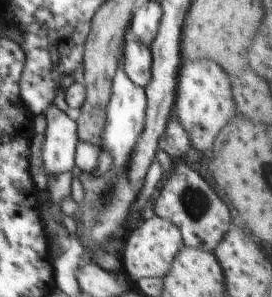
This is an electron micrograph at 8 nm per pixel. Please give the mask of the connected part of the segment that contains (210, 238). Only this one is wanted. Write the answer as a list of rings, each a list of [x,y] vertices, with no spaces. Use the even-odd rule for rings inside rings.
[[[175,162],[167,182],[163,184],[161,196],[155,202],[155,214],[158,217],[170,220],[181,231],[184,245],[199,250],[214,252],[217,244],[229,232],[229,208],[227,204],[215,194],[215,190],[203,180],[198,172],[185,164]]]

